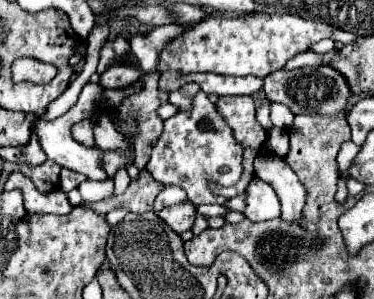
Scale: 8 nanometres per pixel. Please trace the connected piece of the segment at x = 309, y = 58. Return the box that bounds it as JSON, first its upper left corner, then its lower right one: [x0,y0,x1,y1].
[285,50,339,68]

